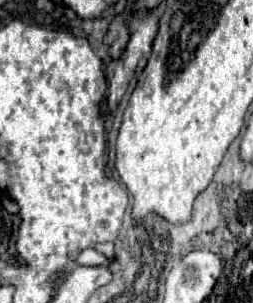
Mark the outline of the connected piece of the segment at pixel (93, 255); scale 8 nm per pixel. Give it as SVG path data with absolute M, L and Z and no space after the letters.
M85 249L83 253L73 253L71 259L77 261L79 265L107 265L109 263L109 259L95 249Z

